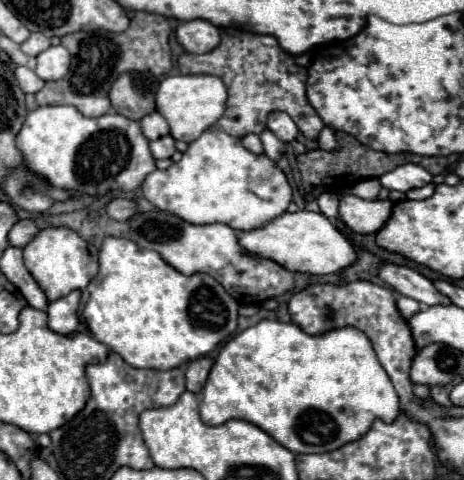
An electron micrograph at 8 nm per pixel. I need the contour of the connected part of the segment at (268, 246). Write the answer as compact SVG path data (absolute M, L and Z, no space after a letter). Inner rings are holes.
M300 210L294 214L284 212L280 218L272 220L262 228L250 232L238 232L238 240L248 254L270 258L290 272L324 276L348 268L356 262L356 252L352 250L352 244L342 236L342 232L324 214L308 210Z

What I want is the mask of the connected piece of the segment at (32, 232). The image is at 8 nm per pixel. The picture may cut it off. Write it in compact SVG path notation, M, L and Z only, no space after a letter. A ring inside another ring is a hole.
M20 220L8 234L8 242L12 246L18 246L18 248L24 248L34 236L38 236L40 228L36 226L34 220Z

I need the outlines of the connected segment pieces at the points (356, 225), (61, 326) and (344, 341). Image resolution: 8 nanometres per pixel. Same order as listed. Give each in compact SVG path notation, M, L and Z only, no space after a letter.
M342 196L340 218L356 234L374 234L390 218L392 200L364 200L358 196Z
M80 290L70 292L68 296L54 300L48 304L48 326L58 334L72 334L78 326L78 304L80 304Z
M262 320L224 344L204 384L200 402L200 418L204 424L218 426L234 418L246 420L262 428L294 454L338 450L366 434L376 418L390 424L398 414L398 394L390 378L386 378L386 370L382 370L382 364L364 332L356 328L340 328L328 334L310 336L296 324L276 320Z

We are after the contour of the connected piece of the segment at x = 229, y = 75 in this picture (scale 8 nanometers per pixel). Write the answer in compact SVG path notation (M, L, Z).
M222 28L222 42L208 54L182 54L178 66L182 74L212 74L228 88L228 108L218 120L218 128L230 136L244 138L246 134L262 134L266 118L274 110L290 114L306 138L318 138L324 128L322 118L306 98L306 68L294 62L294 56L284 52L274 36L244 32L238 28Z

